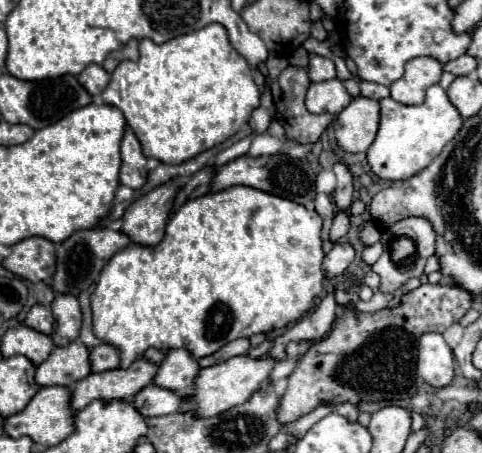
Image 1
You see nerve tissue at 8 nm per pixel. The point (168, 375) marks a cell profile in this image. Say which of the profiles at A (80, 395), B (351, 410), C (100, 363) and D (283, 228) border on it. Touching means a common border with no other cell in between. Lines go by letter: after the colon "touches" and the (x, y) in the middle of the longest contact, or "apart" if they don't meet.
A: touches (155, 374)
B: apart
C: apart
D: touches (187, 349)

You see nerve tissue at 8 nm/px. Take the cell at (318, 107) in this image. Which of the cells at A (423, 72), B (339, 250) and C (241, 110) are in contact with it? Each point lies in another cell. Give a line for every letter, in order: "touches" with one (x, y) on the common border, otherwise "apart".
A: apart
B: apart
C: apart

